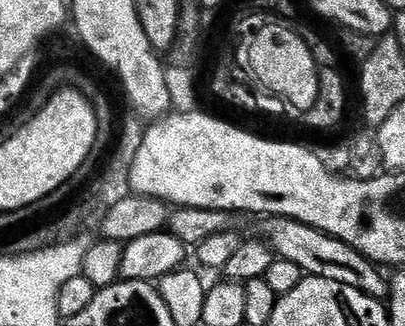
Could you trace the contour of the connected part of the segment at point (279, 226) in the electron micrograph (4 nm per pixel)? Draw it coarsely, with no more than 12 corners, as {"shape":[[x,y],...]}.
{"shape":[[264,216],[259,237],[305,275],[383,299],[381,267],[342,240]]}

